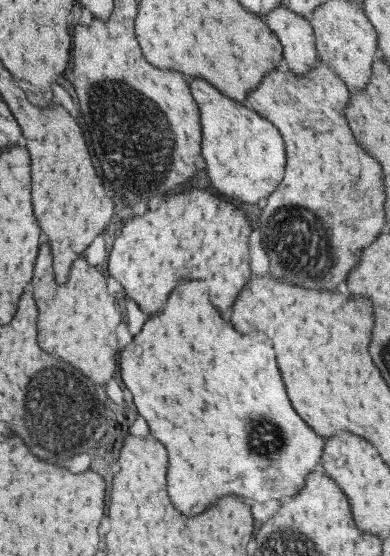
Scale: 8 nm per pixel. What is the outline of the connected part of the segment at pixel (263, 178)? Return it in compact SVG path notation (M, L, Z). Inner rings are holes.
M193 80L189 86L201 110L203 158L211 186L219 194L245 204L257 204L261 198L275 192L285 172L285 146L277 128L257 116L257 112L225 98L205 80Z

